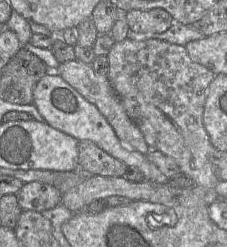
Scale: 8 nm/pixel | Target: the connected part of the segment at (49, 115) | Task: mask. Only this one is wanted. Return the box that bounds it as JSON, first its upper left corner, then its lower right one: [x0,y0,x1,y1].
[33,74,164,182]

